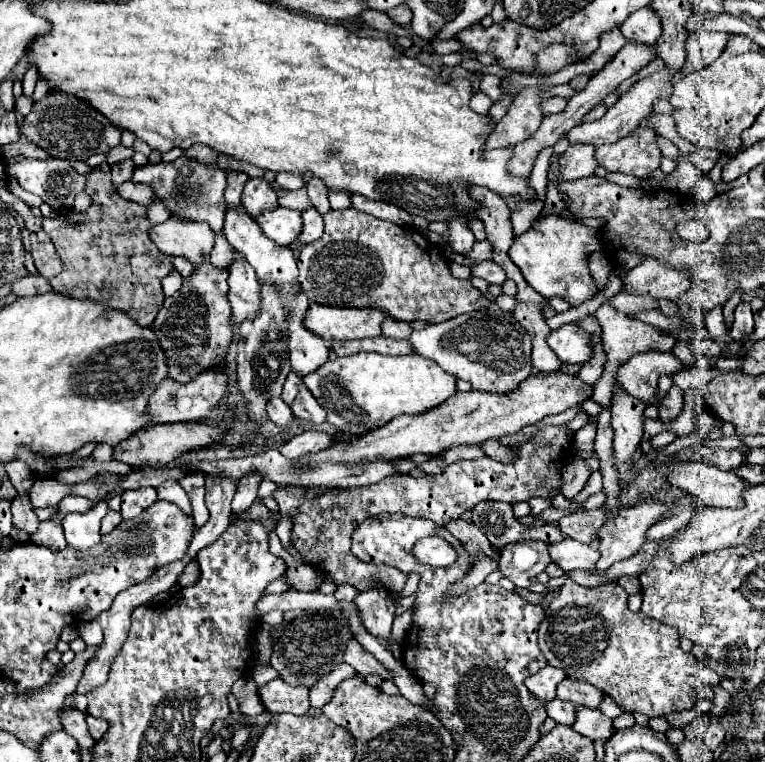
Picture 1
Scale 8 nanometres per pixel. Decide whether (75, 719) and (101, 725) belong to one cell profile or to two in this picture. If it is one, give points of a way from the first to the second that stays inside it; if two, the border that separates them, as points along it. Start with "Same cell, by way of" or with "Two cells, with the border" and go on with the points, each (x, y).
Two cells, with the border (86, 714), (86, 723), (88, 724), (89, 732), (96, 742)

